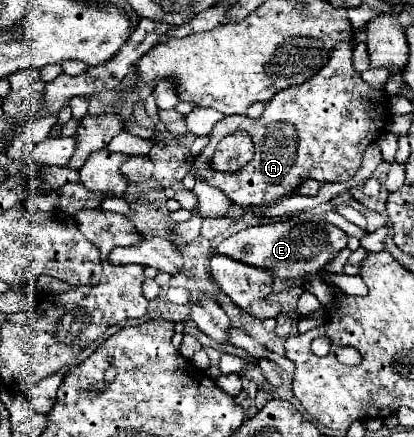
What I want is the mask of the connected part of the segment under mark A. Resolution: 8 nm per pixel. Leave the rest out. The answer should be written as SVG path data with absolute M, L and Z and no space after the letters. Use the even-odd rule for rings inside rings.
M351 41L337 43L331 57L317 75L287 91L279 91L275 99L265 103L259 119L247 115L231 115L215 123L211 141L195 159L195 177L205 177L213 187L221 189L233 203L241 207L271 205L275 199L289 195L303 179L345 183L361 167L365 149L385 131L389 111L383 89L373 89L353 69ZM235 131L247 131L255 143L253 159L239 171L215 171L211 167L217 143Z

